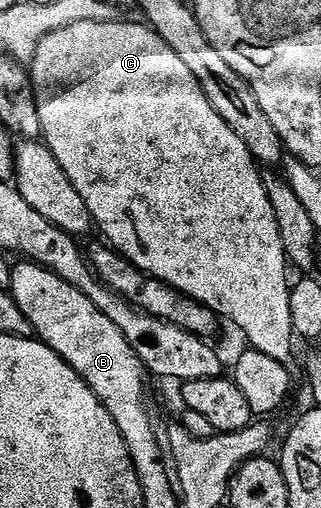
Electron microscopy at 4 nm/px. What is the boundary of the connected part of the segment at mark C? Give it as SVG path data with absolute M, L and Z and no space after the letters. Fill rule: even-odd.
M80 21L74 25L66 25L54 33L50 33L38 45L36 56L30 60L30 74L32 76L32 87L36 90L38 117L42 117L42 141L48 146L50 153L54 153L54 157L58 157L58 165L62 165L62 173L66 173L66 177L70 177L70 185L74 185L74 189L78 189L78 194L81 195L82 201L86 201L86 209L90 209L93 224L98 228L98 231L100 227L101 233L108 238L105 239L107 246L118 252L123 259L133 263L145 276L157 279L159 283L164 283L168 287L172 287L175 291L179 291L181 295L185 295L186 298L198 301L204 307L209 307L221 320L229 319L252 342L249 343L251 350L266 353L266 357L274 357L274 361L278 361L279 363L291 364L293 362L292 339L294 340L294 332L292 322L290 321L290 293L292 292L290 282L288 283L290 264L286 256L284 256L282 237L278 237L278 221L274 217L274 209L270 205L270 197L264 188L264 175L261 168L258 166L255 157L250 153L250 149L246 149L246 145L242 145L242 140L234 134L234 129L230 129L230 125L226 125L226 121L222 121L222 117L218 117L218 113L214 113L214 105L210 105L206 93L202 93L202 85L198 85L198 81L194 81L194 73L190 73L188 66L178 58L178 53L174 53L174 49L170 49L170 45L166 45L166 41L162 41L162 37L158 37L158 33L154 33L151 27L145 25L143 22L120 22Z

